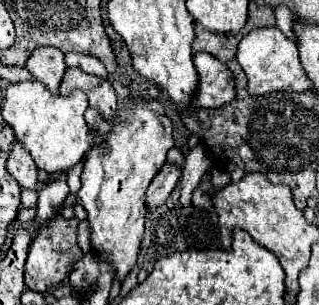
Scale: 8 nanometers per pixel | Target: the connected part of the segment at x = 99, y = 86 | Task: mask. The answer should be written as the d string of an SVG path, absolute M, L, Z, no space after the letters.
M68 68L60 82L60 94L70 94L76 88L88 96L88 104L96 108L104 120L116 114L118 110L116 92L106 78L90 76L78 68Z

